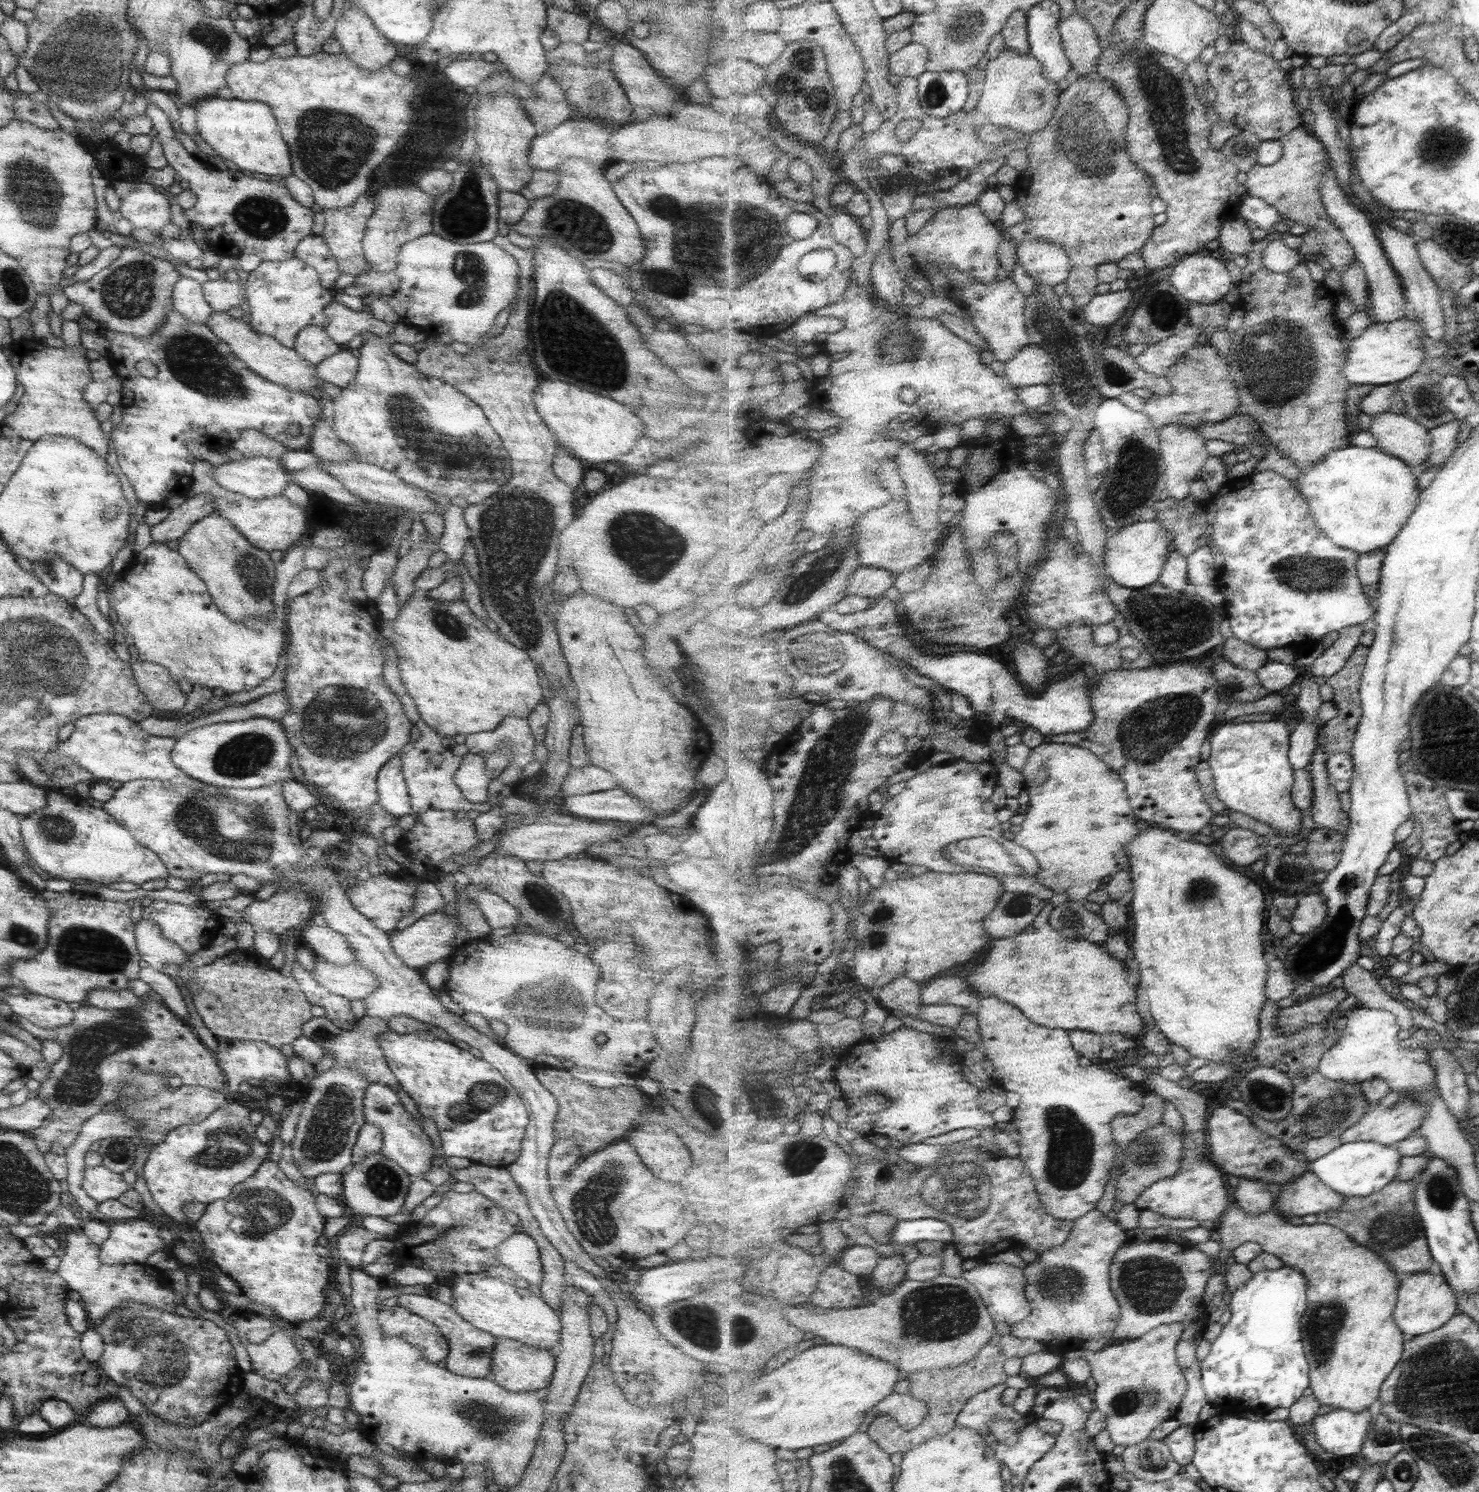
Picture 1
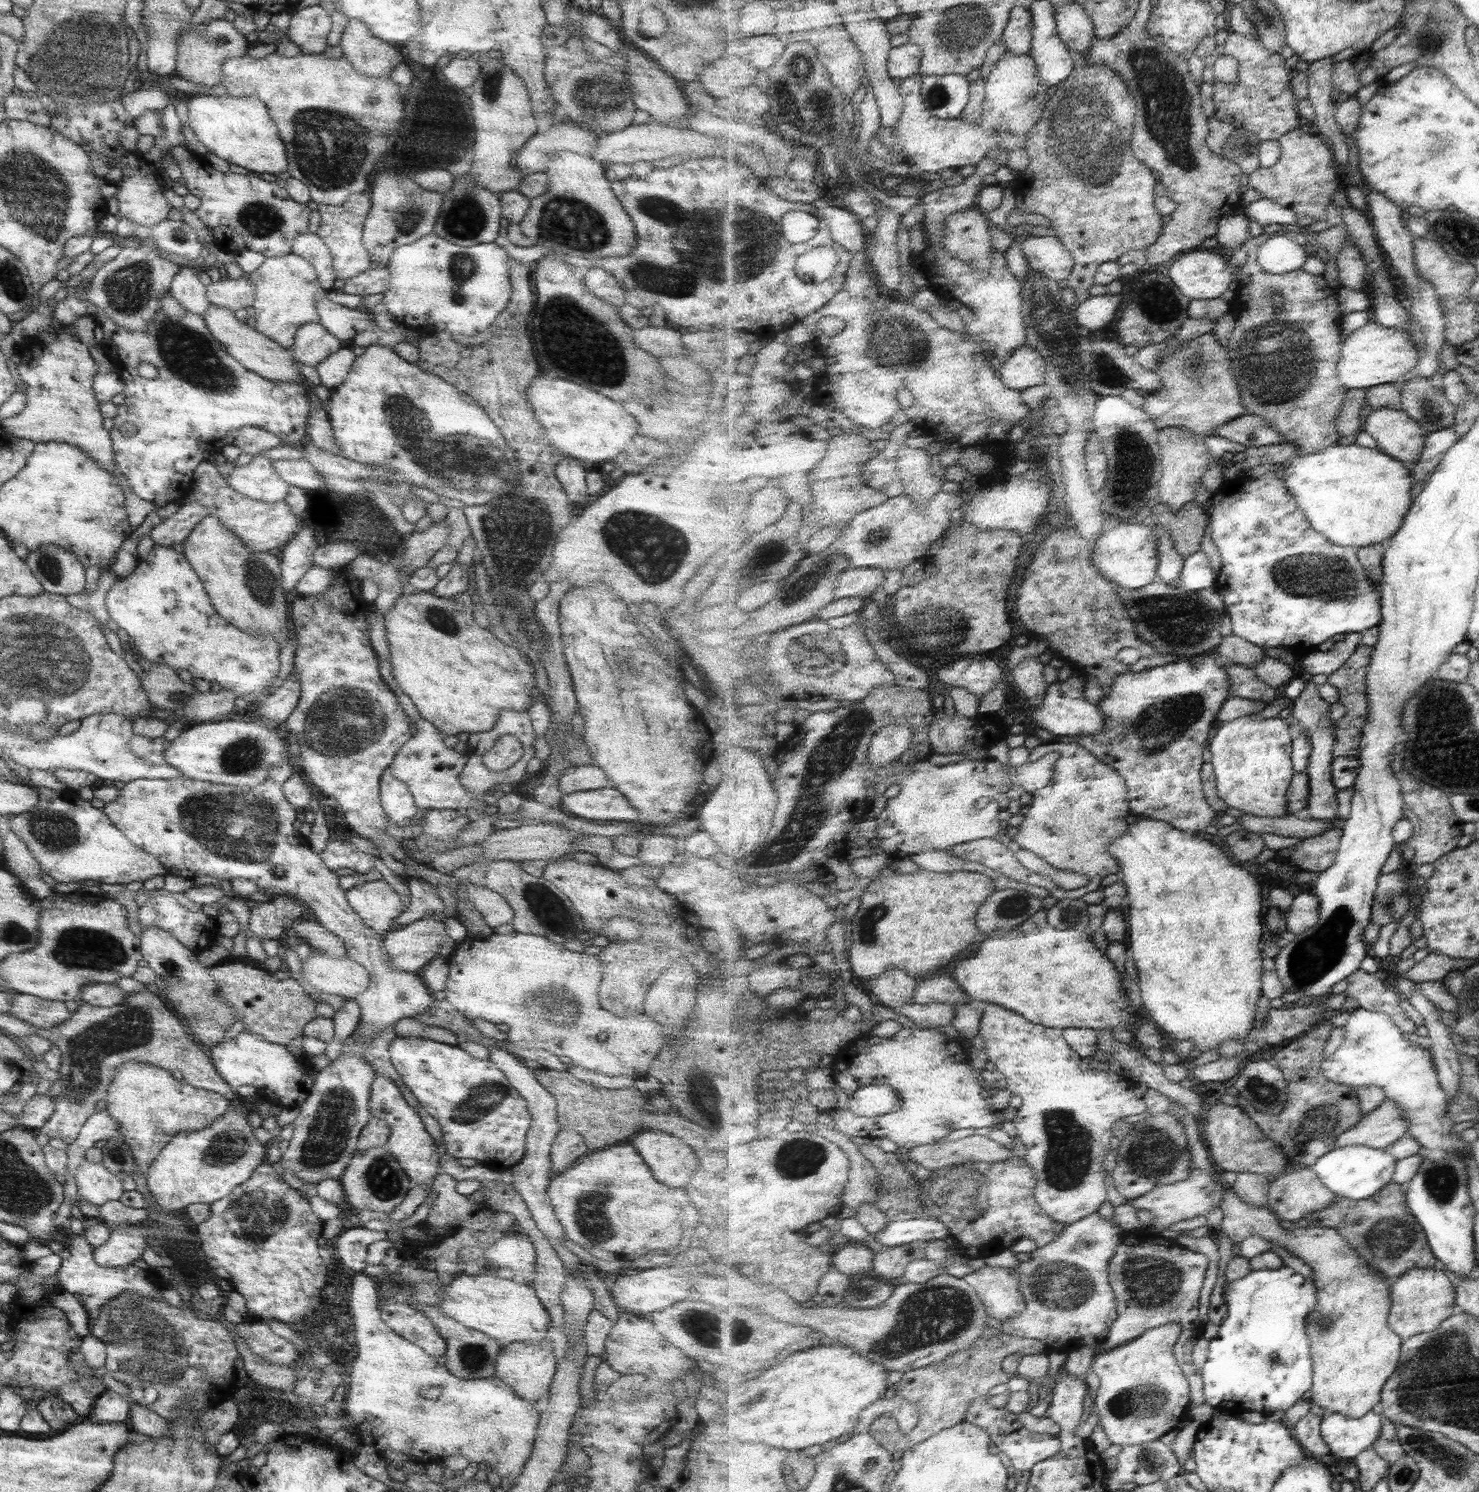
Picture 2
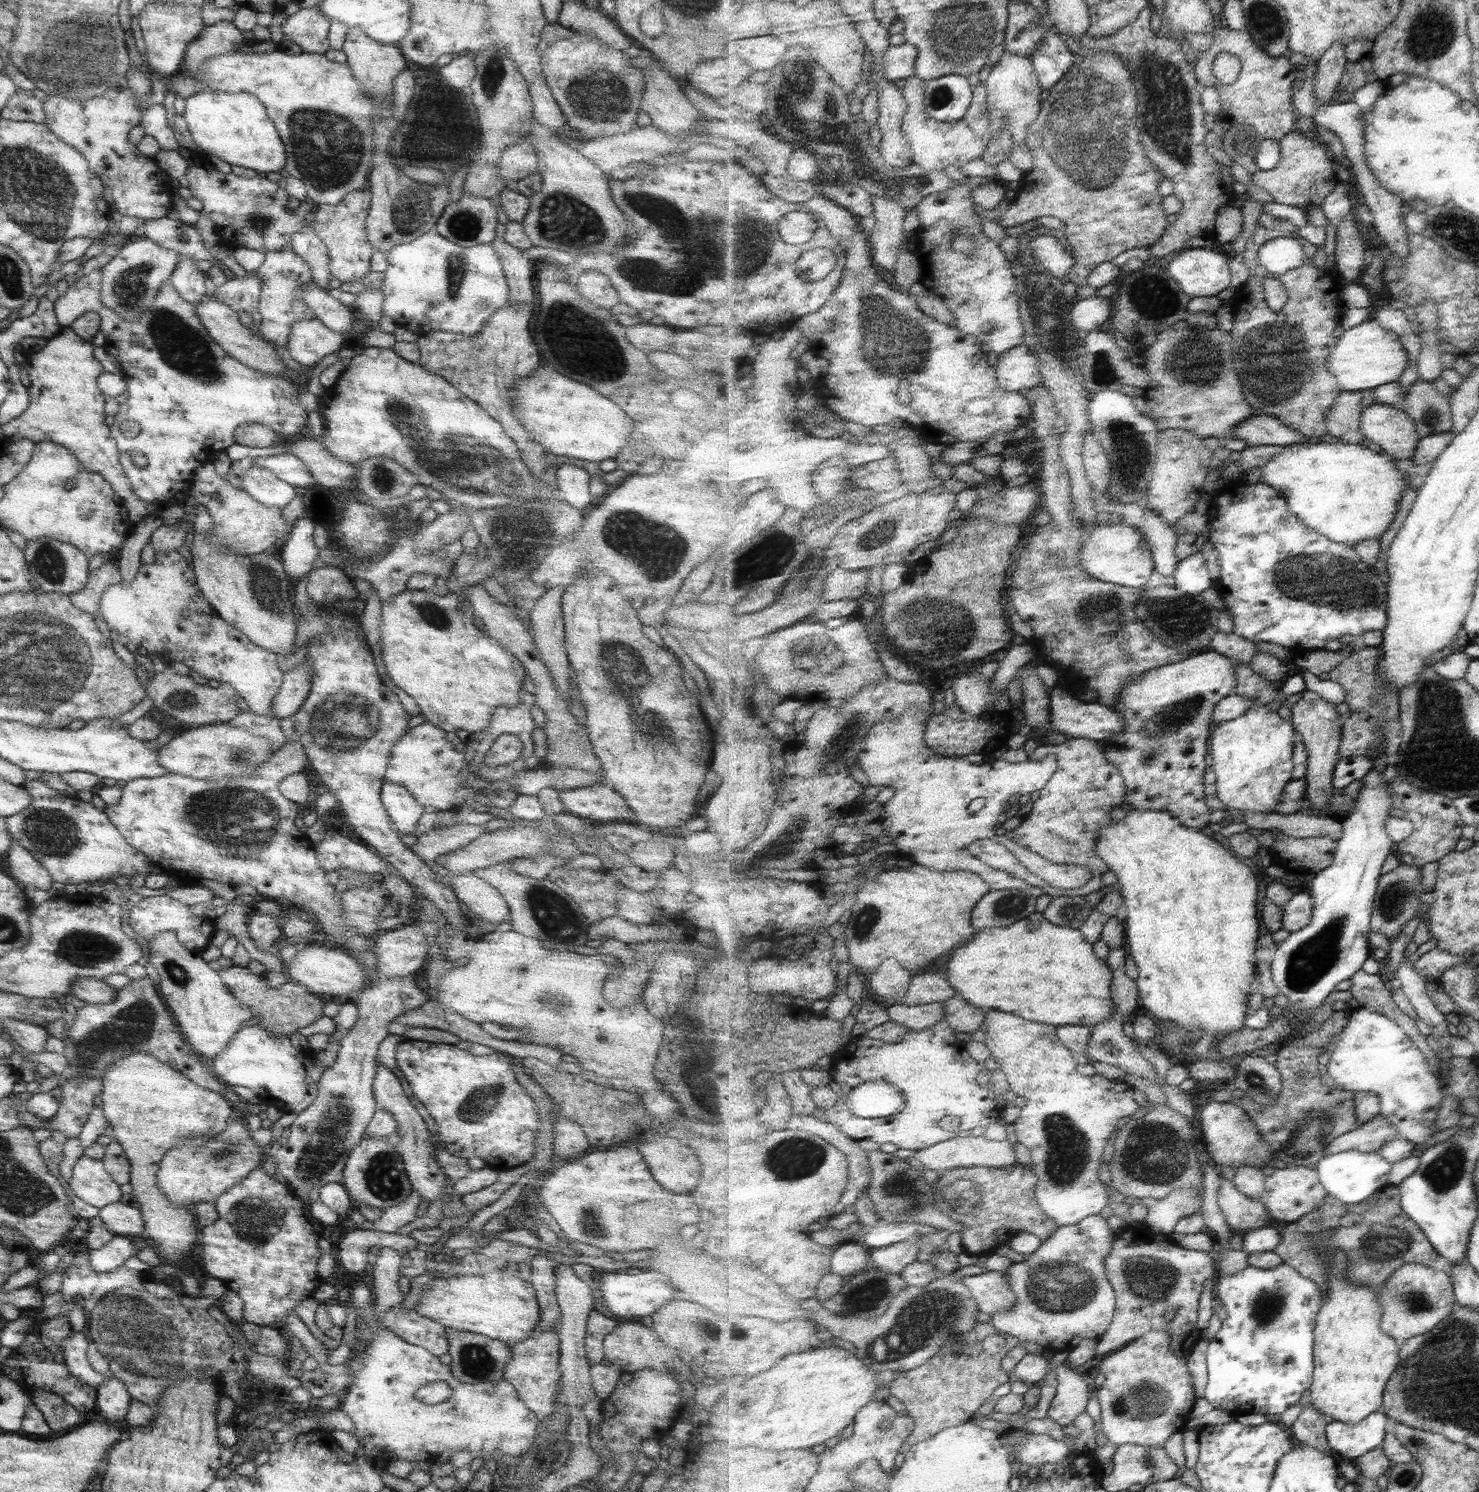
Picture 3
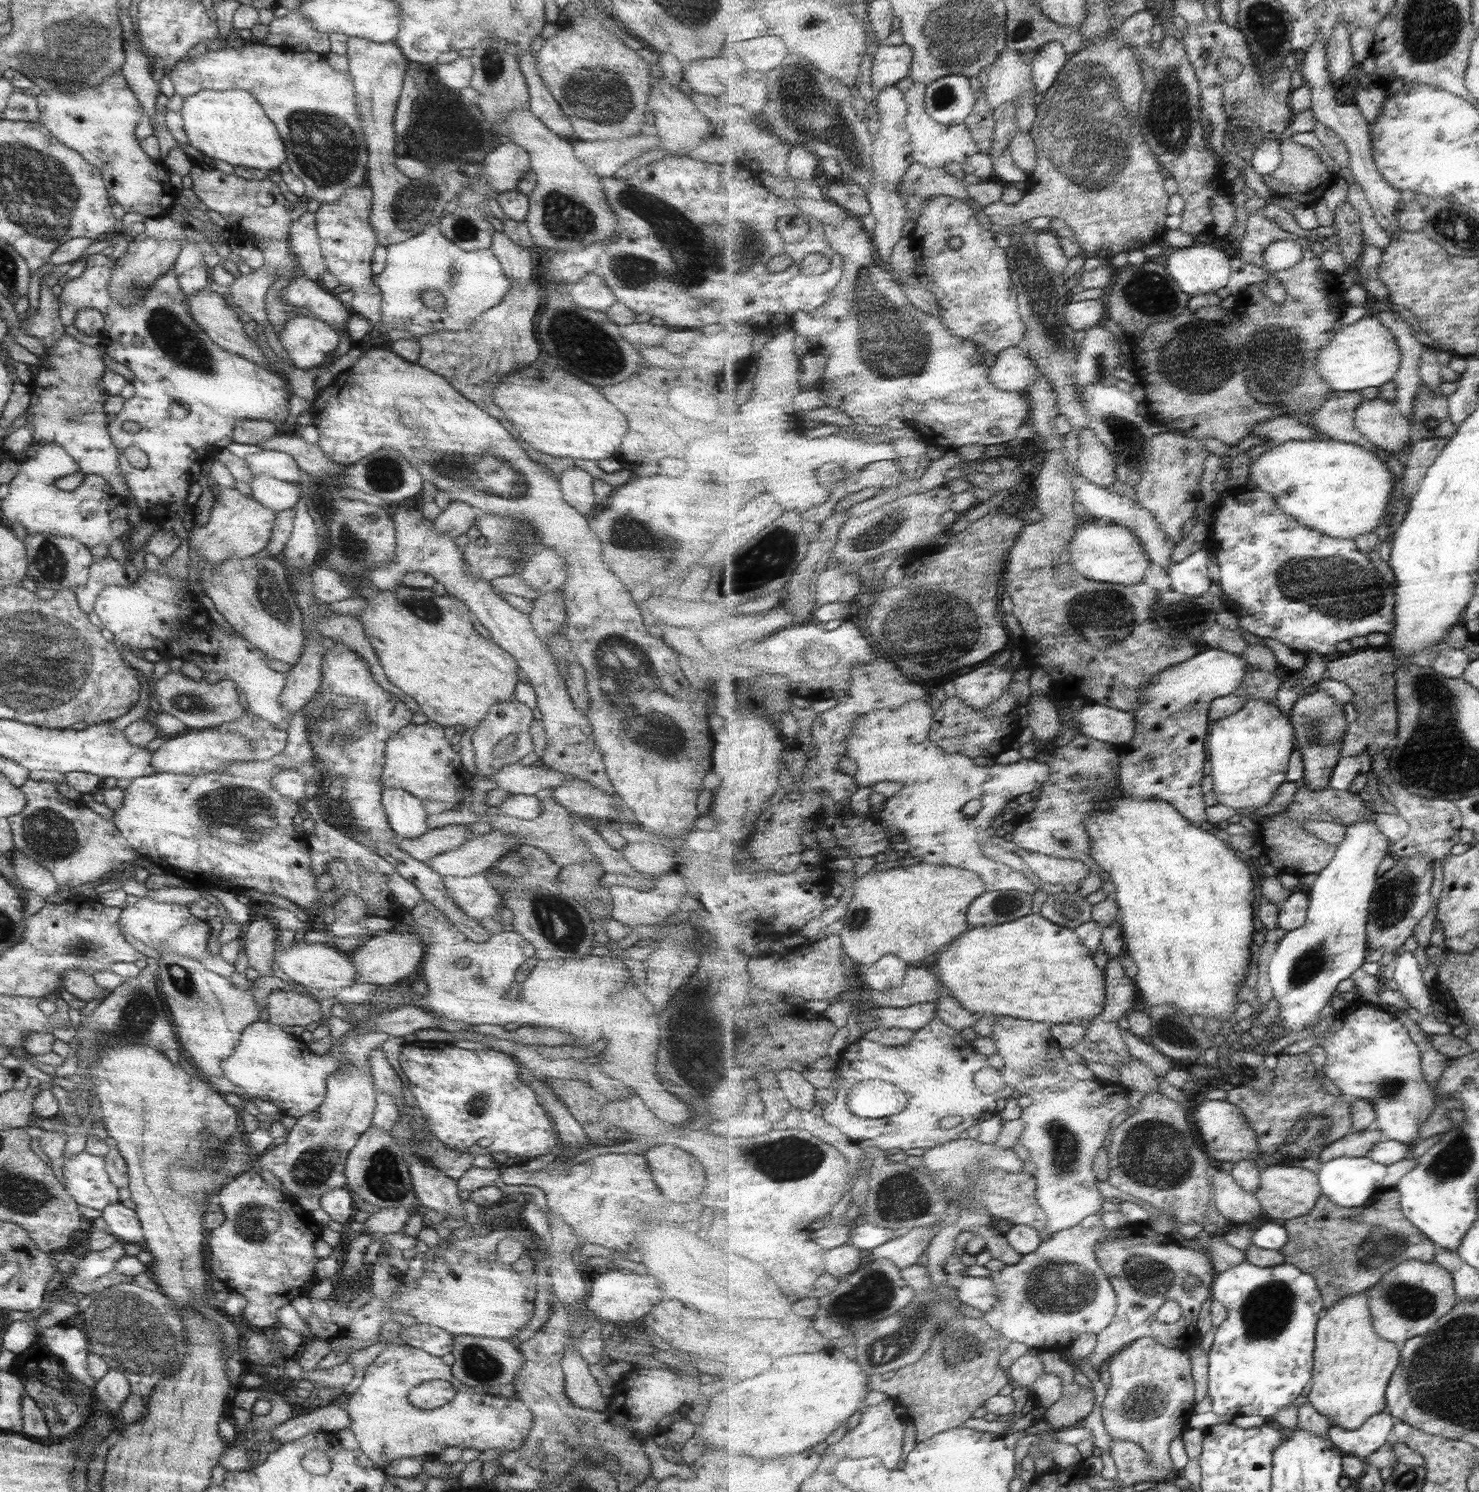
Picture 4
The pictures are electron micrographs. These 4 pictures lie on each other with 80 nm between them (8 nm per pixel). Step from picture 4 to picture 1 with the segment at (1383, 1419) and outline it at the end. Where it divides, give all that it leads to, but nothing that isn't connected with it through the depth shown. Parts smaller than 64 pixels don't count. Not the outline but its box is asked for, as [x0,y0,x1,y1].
[1312,1409,1375,1456]

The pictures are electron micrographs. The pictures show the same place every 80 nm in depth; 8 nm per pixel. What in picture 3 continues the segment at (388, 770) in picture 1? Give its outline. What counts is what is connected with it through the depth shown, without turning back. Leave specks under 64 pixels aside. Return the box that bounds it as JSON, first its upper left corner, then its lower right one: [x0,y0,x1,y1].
[380,782,424,836]

